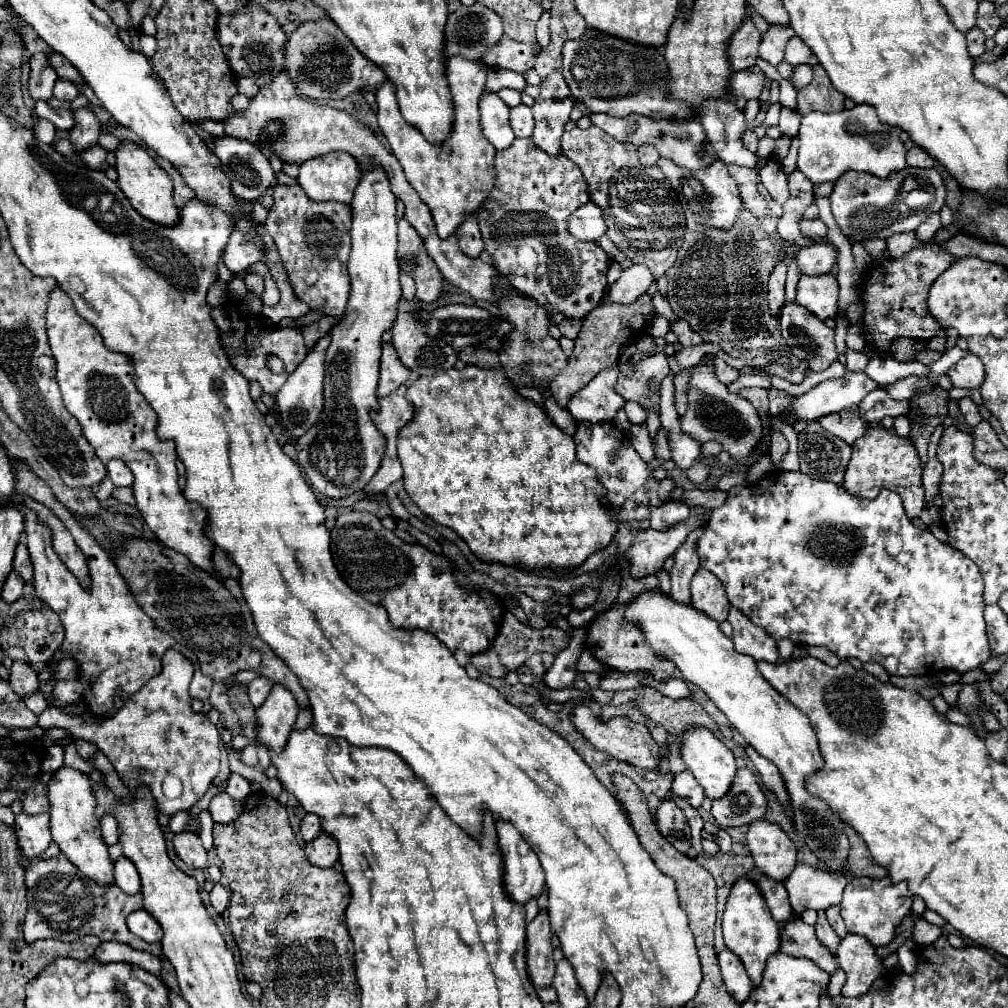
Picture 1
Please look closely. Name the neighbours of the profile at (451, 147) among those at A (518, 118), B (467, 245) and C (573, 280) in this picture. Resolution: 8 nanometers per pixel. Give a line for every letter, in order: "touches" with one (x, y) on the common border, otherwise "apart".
A: apart
B: touches (462, 222)
C: touches (493, 183)

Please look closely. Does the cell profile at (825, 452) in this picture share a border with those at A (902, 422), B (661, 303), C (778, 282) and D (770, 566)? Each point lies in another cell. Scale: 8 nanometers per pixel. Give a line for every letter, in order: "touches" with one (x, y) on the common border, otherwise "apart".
A: apart
B: apart
C: apart
D: touches (820, 478)

